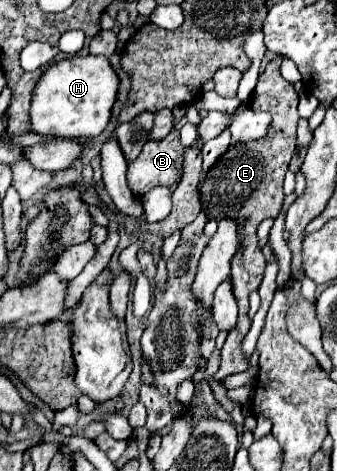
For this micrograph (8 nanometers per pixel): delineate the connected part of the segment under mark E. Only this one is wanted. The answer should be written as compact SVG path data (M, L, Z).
M277 54L265 66L263 74L258 78L253 94L249 98L249 106L253 110L263 110L263 112L269 112L273 116L267 134L259 140L253 140L253 142L237 142L235 146L229 146L227 152L213 164L213 170L209 170L205 174L203 182L199 186L203 212L209 218L217 218L217 220L231 218L239 226L239 250L231 260L231 284L233 284L233 294L235 294L237 304L239 304L239 320L237 320L235 328L231 328L231 332L229 332L229 336L221 348L219 370L213 374L213 380L209 382L217 402L231 414L237 428L243 426L241 406L227 398L227 390L219 384L219 380L229 376L229 374L243 372L249 368L247 358L241 354L241 340L251 326L251 320L247 316L249 294L259 288L259 284L263 280L265 266L267 266L267 262L259 250L255 230L257 230L261 220L277 218L277 214L283 206L283 198L285 198L283 176L285 176L289 160L295 152L295 134L297 134L297 122L299 122L299 112L297 112L299 96L297 96L293 84L284 80L281 72L279 72L283 60L285 60L285 56Z

